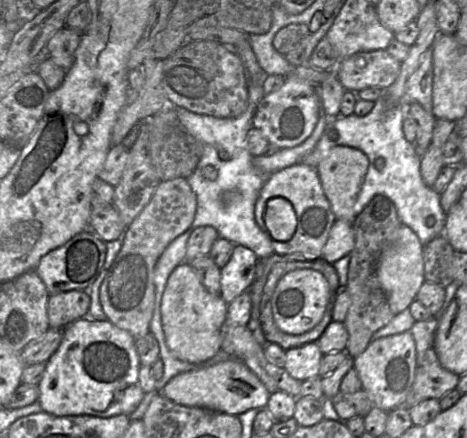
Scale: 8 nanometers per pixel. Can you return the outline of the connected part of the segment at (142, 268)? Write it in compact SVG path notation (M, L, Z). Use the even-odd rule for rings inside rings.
M177 177L161 181L148 204L127 226L122 235L122 247L107 271L100 287L100 303L107 320L120 329L128 331L137 340L150 332L150 321L154 309L154 268L167 245L190 228L197 208L196 194L186 178Z

